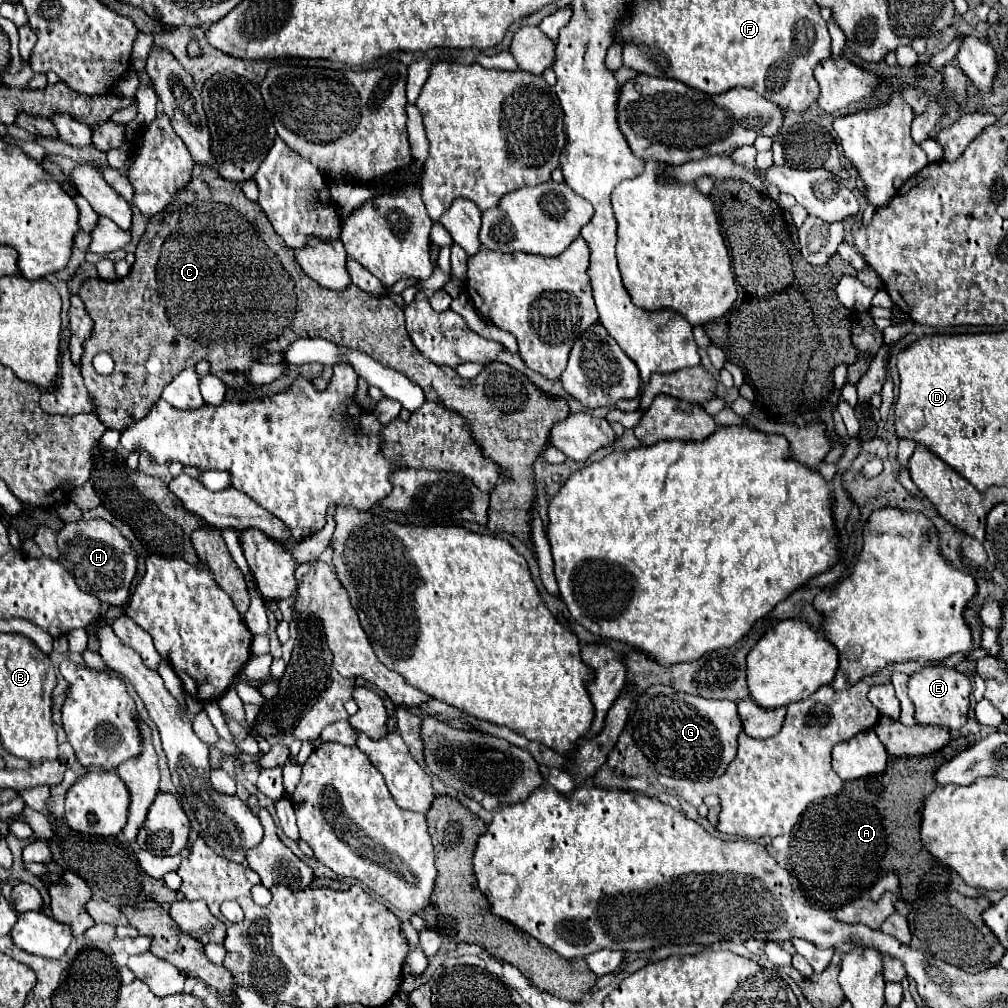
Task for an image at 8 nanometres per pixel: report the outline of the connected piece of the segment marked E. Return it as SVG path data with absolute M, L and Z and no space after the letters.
M944 664L924 666L920 672L912 674L908 680L910 700L916 706L916 722L932 724L950 730L958 730L966 724L968 718L968 698L970 698L970 680L960 674L956 668L948 668Z

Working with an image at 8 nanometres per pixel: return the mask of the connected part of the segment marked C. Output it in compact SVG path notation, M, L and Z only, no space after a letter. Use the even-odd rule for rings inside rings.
M196 164L192 180L184 190L180 190L178 198L172 200L164 212L150 218L146 232L138 242L136 262L130 274L126 278L105 281L102 278L88 280L78 294L86 304L86 312L94 320L92 338L84 344L84 364L80 364L80 372L84 376L94 414L102 424L106 424L106 428L122 430L148 416L152 406L158 402L162 388L184 368L196 366L200 360L210 364L210 374L218 376L226 390L246 390L254 388L254 384L244 376L252 364L258 364L262 358L276 352L284 354L298 338L324 338L338 346L356 348L376 358L382 366L402 372L424 390L430 402L462 414L484 454L512 474L510 482L500 480L490 492L488 530L508 532L528 542L528 510L536 500L532 462L544 448L550 428L570 414L568 402L562 396L546 394L536 384L526 380L524 374L504 362L492 362L484 366L474 380L462 380L456 370L426 360L406 332L404 312L400 306L396 306L388 296L368 296L368 292L360 292L354 284L340 292L320 288L320 284L302 272L294 260L294 250L288 248L280 236L276 236L276 230L264 212L260 212L260 206L248 200L238 184L224 180L216 168ZM100 352L108 352L114 358L116 366L110 376L98 376L92 366L92 358Z

